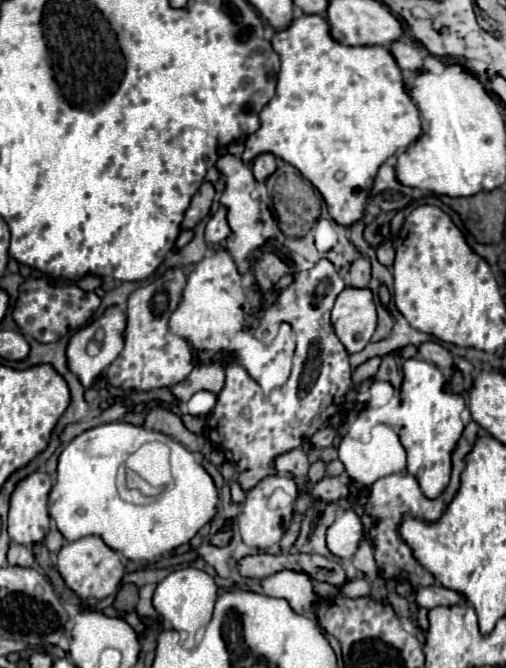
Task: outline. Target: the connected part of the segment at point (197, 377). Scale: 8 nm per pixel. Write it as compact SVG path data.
M221 361L203 365L203 367L195 367L193 373L185 379L185 401L189 401L189 395L201 389L219 393L223 387L223 381L225 381L225 367Z

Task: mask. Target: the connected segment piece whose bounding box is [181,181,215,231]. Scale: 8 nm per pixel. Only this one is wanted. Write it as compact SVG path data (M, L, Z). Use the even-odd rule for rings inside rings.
M203 183L199 187L199 191L193 195L191 199L191 205L189 209L185 211L185 217L183 217L183 223L181 223L181 231L189 231L193 229L199 221L203 221L211 209L211 203L213 203L213 197L215 197L215 189L211 183Z

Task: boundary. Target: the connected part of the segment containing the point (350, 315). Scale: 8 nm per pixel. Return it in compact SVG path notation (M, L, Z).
M345 287L331 311L331 321L337 337L349 353L361 351L375 333L377 311L369 287Z

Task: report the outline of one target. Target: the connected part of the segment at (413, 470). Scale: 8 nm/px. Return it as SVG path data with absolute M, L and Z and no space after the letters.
M405 359L401 365L403 373L403 385L399 393L401 403L417 403L417 425L405 425L401 431L413 431L413 433L399 433L401 445L407 451L407 471L417 477L423 493L429 499L435 499L437 495L443 493L443 489L449 483L449 473L451 473L451 451L461 437L463 431L463 421L461 421L461 411L465 409L465 399L461 393L445 393L445 375L439 371L435 365L423 361L423 359Z

